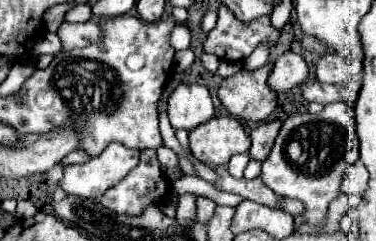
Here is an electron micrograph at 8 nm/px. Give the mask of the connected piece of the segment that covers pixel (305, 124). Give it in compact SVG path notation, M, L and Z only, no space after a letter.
M343 102L327 104L319 114L289 116L275 140L269 158L263 162L261 180L277 194L297 198L305 204L307 224L319 224L327 206L339 196L347 166L359 160L359 138L355 130L355 110Z

